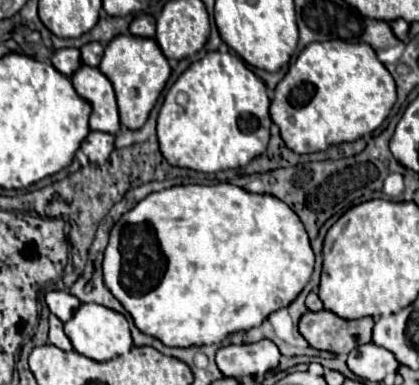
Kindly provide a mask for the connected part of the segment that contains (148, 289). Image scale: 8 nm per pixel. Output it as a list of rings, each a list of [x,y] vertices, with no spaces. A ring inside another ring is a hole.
[[[187,184],[187,186],[173,186],[165,188],[161,192],[153,192],[145,196],[141,202],[135,204],[111,230],[109,244],[105,248],[103,258],[103,276],[105,284],[109,286],[111,294],[125,306],[125,310],[133,316],[135,326],[149,336],[155,336],[165,346],[201,346],[201,344],[213,344],[221,342],[227,334],[237,330],[249,330],[253,326],[259,326],[273,310],[279,310],[283,306],[289,306],[299,292],[307,286],[311,274],[313,274],[315,256],[309,246],[309,238],[305,232],[303,222],[297,218],[297,214],[279,198],[271,194],[251,194],[235,184],[215,184],[215,186],[203,186],[203,184]],[[149,228],[153,230],[159,246],[149,246]]]

